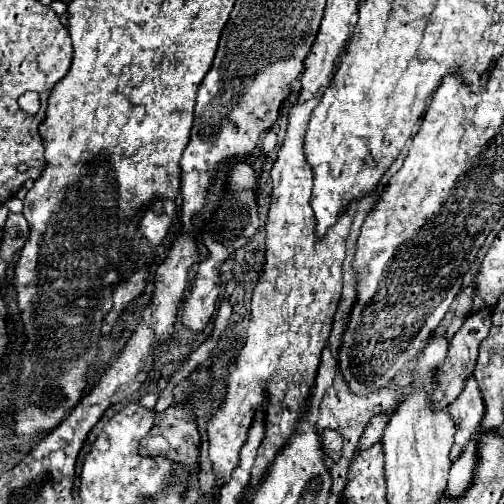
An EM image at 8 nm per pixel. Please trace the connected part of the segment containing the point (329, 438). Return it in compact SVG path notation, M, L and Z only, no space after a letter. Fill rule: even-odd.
M324 429L320 433L320 439L324 441L324 453L328 459L338 461L340 459L340 451L342 451L342 437L336 435L336 431L332 429Z

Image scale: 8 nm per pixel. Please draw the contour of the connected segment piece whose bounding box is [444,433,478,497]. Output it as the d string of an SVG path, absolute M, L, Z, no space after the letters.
M478 433L468 443L468 449L452 465L448 489L446 489L444 495L448 495L448 497L460 497L470 487L472 473L474 473L474 467L476 467L476 443L478 443Z

